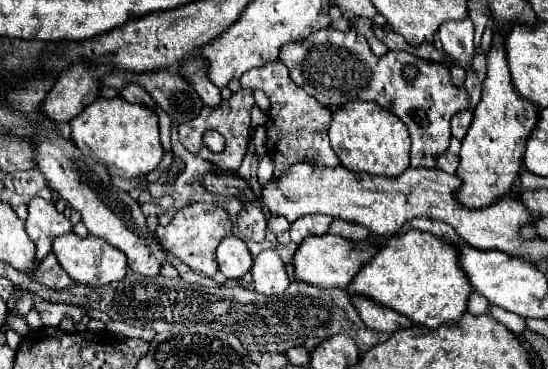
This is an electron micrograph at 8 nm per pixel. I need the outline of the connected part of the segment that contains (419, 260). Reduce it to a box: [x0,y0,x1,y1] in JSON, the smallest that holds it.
[348,231,472,327]

